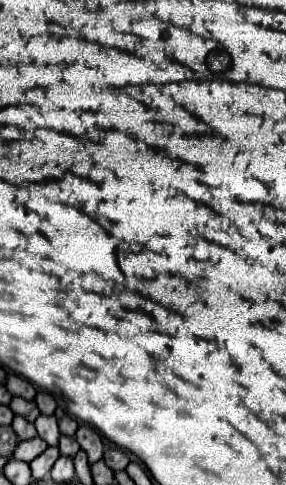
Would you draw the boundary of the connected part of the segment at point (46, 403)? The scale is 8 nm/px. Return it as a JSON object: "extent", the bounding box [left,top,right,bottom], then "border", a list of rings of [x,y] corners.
{"extent":[35,391,55,415],"border":[[[39,391],[37,393],[37,397],[35,397],[35,403],[37,403],[37,407],[39,407],[39,411],[43,413],[43,415],[53,415],[55,413],[55,399],[49,395],[49,393],[45,393],[45,391]]]}

